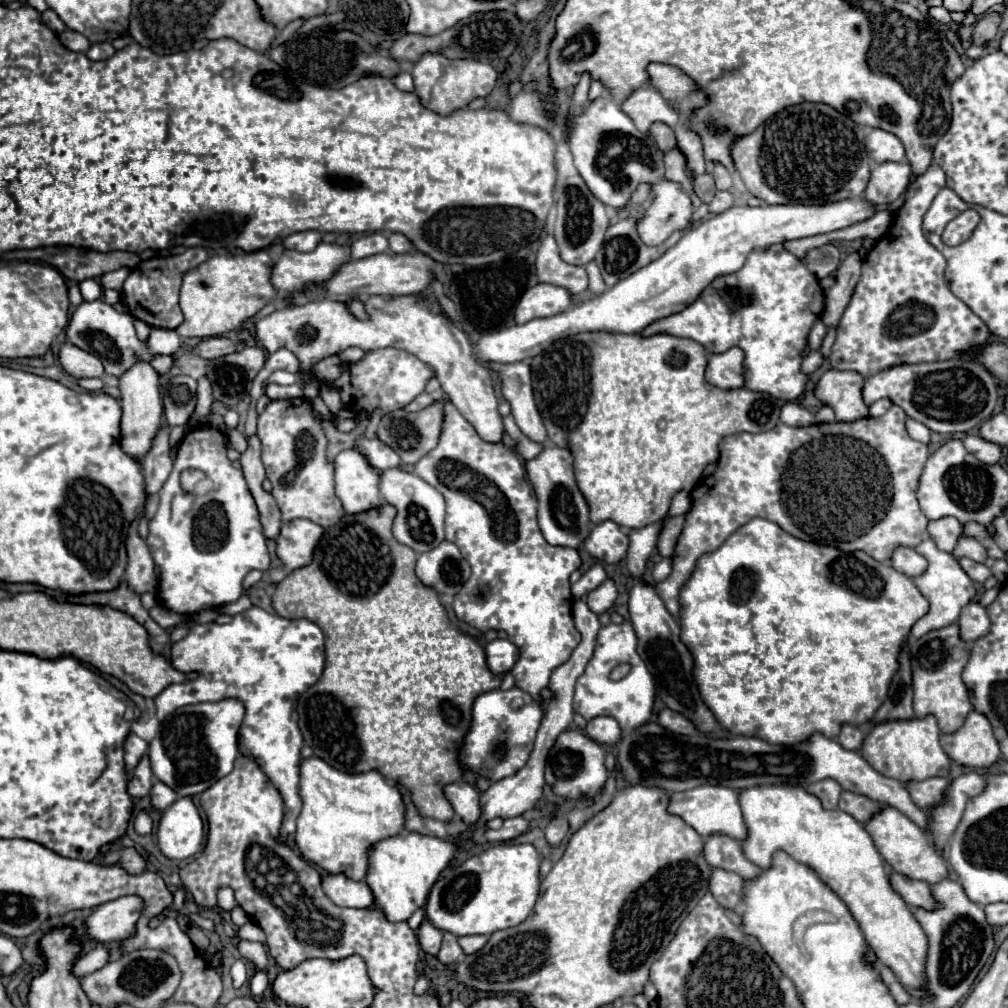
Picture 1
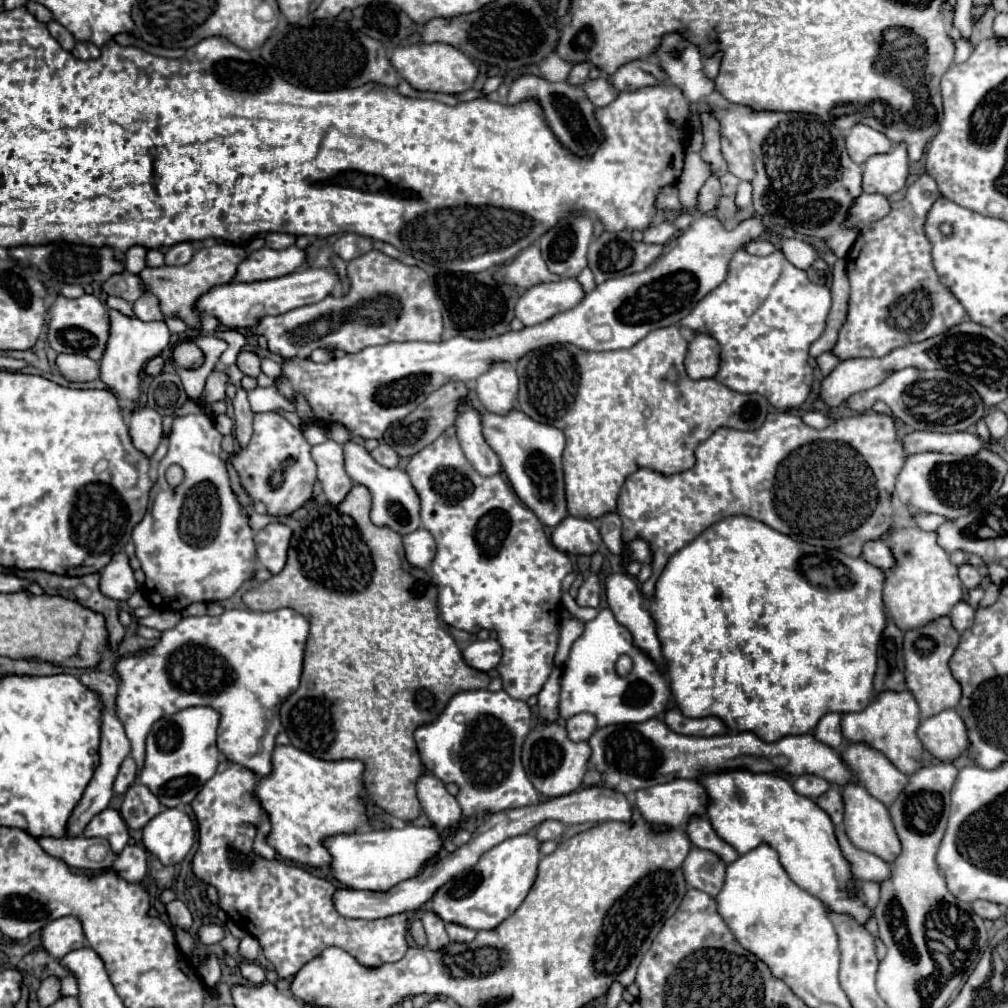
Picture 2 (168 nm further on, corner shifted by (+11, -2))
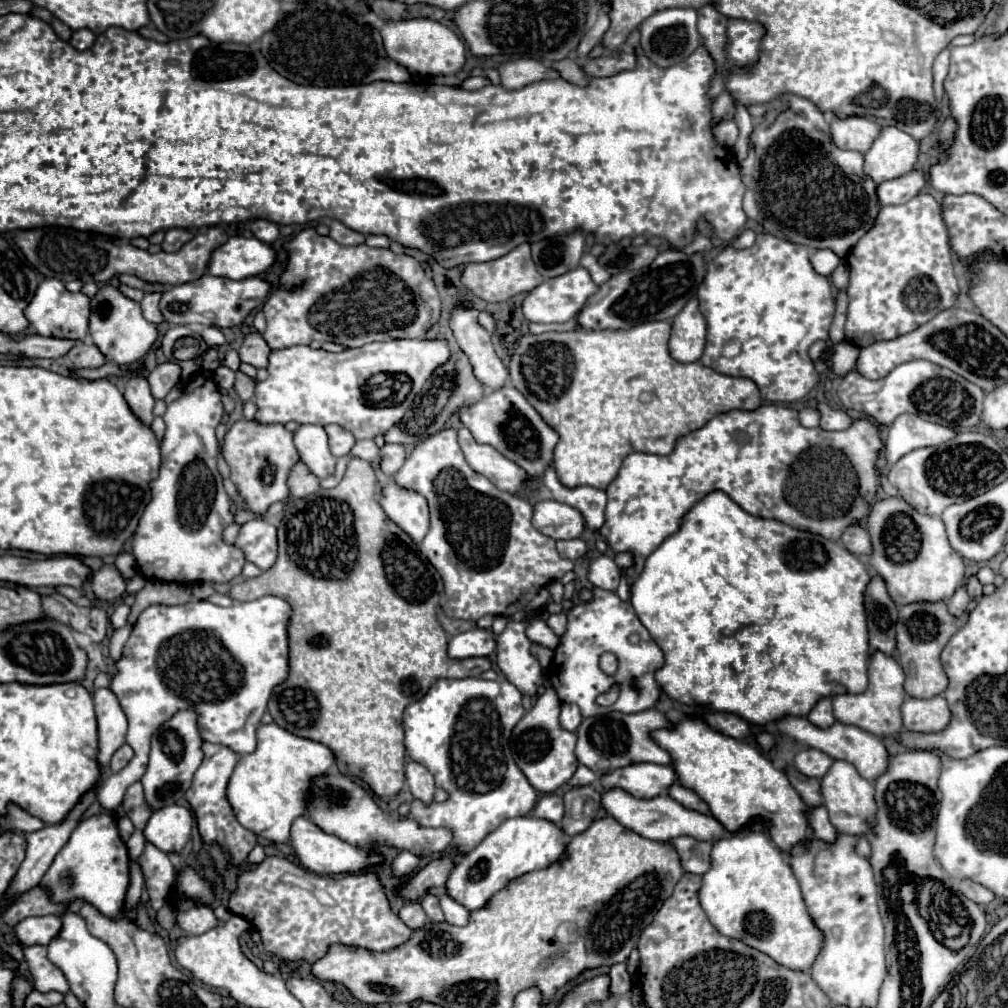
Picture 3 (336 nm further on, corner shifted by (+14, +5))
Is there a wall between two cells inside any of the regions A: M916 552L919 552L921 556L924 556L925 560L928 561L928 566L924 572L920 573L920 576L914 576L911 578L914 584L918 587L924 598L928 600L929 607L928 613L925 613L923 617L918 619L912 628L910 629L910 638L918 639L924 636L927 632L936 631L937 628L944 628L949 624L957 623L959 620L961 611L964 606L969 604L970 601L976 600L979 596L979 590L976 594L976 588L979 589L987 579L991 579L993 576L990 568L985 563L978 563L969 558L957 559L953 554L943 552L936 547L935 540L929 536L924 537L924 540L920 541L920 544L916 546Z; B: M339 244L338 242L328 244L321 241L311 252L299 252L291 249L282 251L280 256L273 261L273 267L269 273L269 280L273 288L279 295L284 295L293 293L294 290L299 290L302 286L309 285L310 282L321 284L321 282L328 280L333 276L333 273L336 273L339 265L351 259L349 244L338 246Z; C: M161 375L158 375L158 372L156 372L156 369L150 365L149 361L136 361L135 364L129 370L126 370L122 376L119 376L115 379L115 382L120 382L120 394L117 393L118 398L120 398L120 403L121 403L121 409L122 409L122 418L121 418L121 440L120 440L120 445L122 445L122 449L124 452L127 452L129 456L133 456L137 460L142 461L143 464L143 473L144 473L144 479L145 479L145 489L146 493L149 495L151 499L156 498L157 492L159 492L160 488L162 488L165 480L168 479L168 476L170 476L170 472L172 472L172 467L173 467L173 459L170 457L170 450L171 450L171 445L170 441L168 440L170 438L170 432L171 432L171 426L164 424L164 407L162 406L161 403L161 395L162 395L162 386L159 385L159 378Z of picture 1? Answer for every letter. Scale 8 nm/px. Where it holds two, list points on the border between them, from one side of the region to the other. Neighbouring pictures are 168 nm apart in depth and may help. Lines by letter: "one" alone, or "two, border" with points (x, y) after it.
A: two, border (959, 559), (958, 562), (963, 571), (978, 586)
B: one
C: two, border (164, 424), (155, 432), (151, 440), (151, 446), (142, 460)

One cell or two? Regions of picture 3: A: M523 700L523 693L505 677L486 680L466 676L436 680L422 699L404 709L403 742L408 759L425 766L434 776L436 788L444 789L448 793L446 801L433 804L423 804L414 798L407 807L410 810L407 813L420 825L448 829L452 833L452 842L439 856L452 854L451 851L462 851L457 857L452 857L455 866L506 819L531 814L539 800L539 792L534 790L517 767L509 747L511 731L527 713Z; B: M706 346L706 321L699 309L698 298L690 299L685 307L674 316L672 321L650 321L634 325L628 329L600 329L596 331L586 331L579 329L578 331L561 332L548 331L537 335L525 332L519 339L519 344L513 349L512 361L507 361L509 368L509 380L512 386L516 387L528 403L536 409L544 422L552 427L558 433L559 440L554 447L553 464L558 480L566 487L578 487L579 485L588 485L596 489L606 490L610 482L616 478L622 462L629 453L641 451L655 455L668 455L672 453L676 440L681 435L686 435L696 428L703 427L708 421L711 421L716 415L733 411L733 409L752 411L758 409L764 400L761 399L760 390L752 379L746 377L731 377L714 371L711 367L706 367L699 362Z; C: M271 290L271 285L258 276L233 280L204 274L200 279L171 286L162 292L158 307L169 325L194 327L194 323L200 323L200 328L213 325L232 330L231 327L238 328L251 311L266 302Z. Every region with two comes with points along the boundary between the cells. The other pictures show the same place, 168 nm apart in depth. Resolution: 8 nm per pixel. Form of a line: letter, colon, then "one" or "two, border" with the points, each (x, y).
A: one
B: two, border (671, 321), (667, 341), (668, 352), (682, 363), (698, 362)
C: one

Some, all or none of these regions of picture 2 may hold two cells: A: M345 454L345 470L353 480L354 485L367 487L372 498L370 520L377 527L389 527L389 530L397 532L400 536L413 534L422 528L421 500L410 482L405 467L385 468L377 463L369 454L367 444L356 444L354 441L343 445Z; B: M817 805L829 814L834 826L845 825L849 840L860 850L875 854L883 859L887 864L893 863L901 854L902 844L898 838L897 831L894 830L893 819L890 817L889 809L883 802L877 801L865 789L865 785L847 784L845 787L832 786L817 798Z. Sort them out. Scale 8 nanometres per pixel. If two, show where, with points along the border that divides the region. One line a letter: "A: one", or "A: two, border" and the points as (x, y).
A: one
B: two, border (841, 788), (843, 806), (843, 824)

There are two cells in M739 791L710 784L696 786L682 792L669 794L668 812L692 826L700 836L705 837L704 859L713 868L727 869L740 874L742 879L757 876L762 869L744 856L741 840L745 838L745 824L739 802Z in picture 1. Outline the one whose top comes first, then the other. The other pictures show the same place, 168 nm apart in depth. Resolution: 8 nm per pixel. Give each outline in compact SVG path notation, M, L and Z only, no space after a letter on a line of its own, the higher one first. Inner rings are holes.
M704 784L669 794L667 809L670 814L692 826L702 837L708 837L709 833L724 833L741 841L744 840L746 831L738 797L739 791L732 788Z
M709 833L705 837L703 854L709 866L736 872L742 879L755 877L762 871L760 866L744 856L740 841L724 833Z

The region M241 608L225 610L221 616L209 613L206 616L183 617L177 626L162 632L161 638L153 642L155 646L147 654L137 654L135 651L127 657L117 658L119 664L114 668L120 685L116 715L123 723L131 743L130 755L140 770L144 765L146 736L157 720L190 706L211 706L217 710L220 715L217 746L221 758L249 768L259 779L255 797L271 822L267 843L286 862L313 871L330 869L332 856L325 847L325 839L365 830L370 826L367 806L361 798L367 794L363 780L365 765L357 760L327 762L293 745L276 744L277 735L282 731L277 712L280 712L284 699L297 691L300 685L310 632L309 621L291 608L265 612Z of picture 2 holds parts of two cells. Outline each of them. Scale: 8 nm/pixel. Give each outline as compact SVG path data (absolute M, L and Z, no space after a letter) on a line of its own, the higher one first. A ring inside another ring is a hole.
M241 607L242 610L225 610L221 616L183 617L177 626L165 630L161 638L155 640L147 654L137 651L127 657L117 658L117 672L120 685L117 691L116 715L123 723L127 738L131 743L131 757L138 769L142 769L146 752L146 736L153 724L162 717L180 712L190 706L211 706L220 715L217 729L217 746L221 758L249 768L257 777L273 772L272 756L276 738L281 732L281 722L277 712L284 699L297 691L309 638L309 621L291 608L272 611L256 611Z
M293 745L275 747L272 762L273 772L268 776L258 777L259 782L255 788L255 797L261 802L266 817L271 822L267 843L286 862L296 863L300 867L313 871L321 868L330 869L332 856L329 849L325 847L325 839L339 834L351 834L355 831L365 830L370 826L367 806L361 798L367 794L363 780L365 765L357 760L327 762L314 758L312 754L305 753Z

